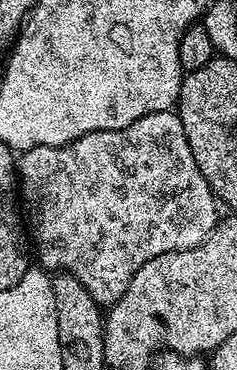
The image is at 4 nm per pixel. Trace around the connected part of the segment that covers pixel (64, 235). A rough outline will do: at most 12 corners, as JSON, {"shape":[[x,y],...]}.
{"shape":[[173,110],[23,151],[37,262],[99,305],[219,200]]}

